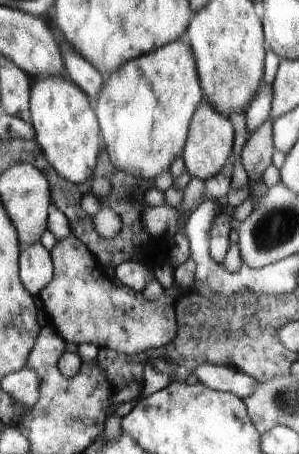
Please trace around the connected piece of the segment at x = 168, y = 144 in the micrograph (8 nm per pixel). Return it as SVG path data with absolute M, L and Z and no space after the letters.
M187 39L174 41L157 51L131 60L114 73L105 75L94 110L97 111L98 121L101 123L102 137L105 138L112 165L123 173L148 179L154 187L154 179L164 173L176 159L176 155L180 155L185 148L185 142L189 138L190 119L193 119L203 100L204 93L196 71L196 59Z

